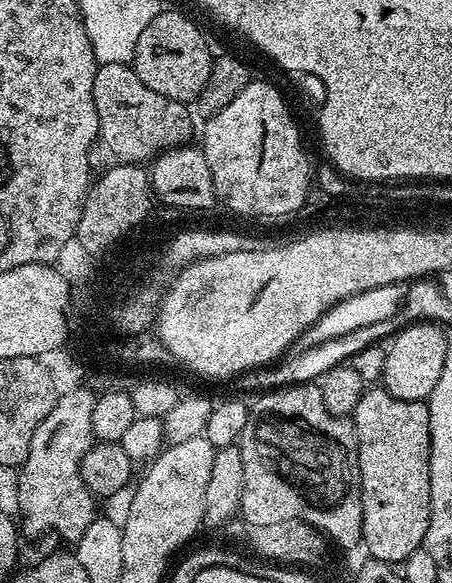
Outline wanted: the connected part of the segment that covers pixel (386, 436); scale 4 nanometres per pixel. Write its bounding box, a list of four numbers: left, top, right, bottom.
[352,387,433,566]

